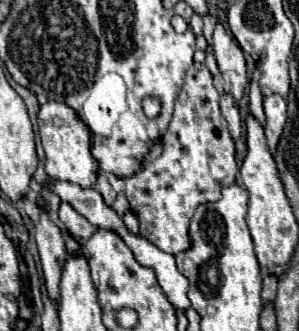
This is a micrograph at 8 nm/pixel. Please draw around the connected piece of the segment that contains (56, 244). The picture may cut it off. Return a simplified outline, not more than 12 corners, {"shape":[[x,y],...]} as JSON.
{"shape":[[49,212],[35,222],[47,294],[59,302],[67,260],[63,232]]}

